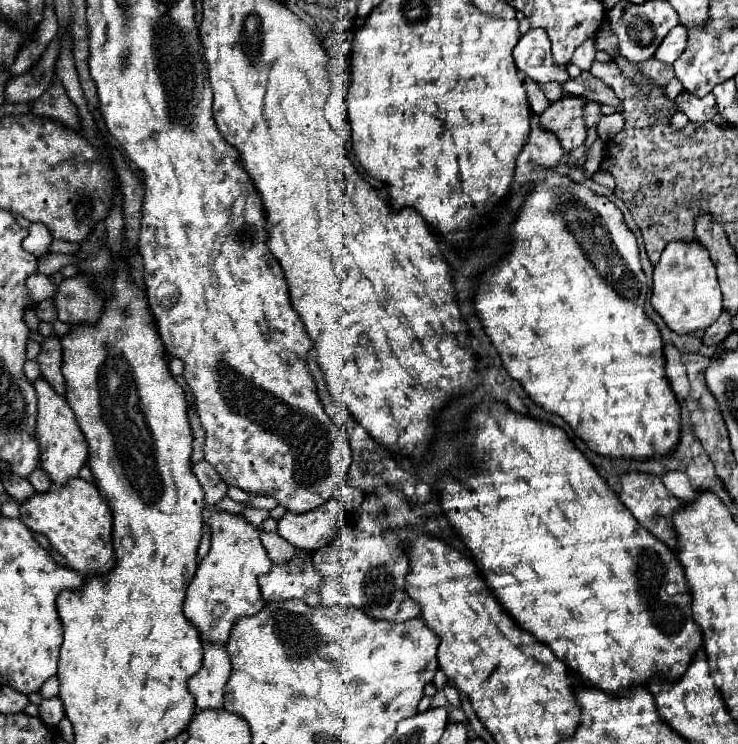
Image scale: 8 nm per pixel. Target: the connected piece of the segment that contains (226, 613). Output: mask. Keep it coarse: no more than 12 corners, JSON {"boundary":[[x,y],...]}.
{"boundary":[[243,514],[207,520],[209,554],[183,612],[203,640],[265,606],[273,562]]}

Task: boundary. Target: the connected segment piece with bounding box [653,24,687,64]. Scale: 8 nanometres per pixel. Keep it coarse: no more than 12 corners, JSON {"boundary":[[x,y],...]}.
{"boundary":[[679,24],[663,38],[653,58],[671,64],[683,54],[687,28]]}

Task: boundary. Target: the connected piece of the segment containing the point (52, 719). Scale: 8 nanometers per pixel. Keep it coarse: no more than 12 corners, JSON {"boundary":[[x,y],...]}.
{"boundary":[[59,696],[45,698],[39,716],[47,726],[57,726],[65,716]]}

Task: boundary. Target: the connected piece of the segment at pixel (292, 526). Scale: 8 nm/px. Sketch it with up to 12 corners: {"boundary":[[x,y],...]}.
{"boundary":[[329,498],[305,514],[285,512],[277,534],[315,552],[335,540],[346,518]]}

